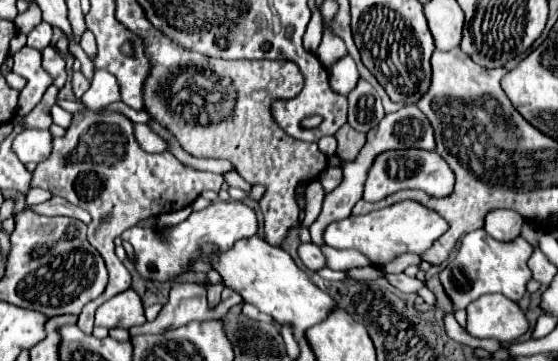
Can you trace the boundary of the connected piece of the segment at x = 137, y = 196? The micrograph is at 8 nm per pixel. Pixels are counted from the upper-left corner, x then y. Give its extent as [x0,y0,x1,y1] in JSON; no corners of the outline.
[31,111,223,335]

